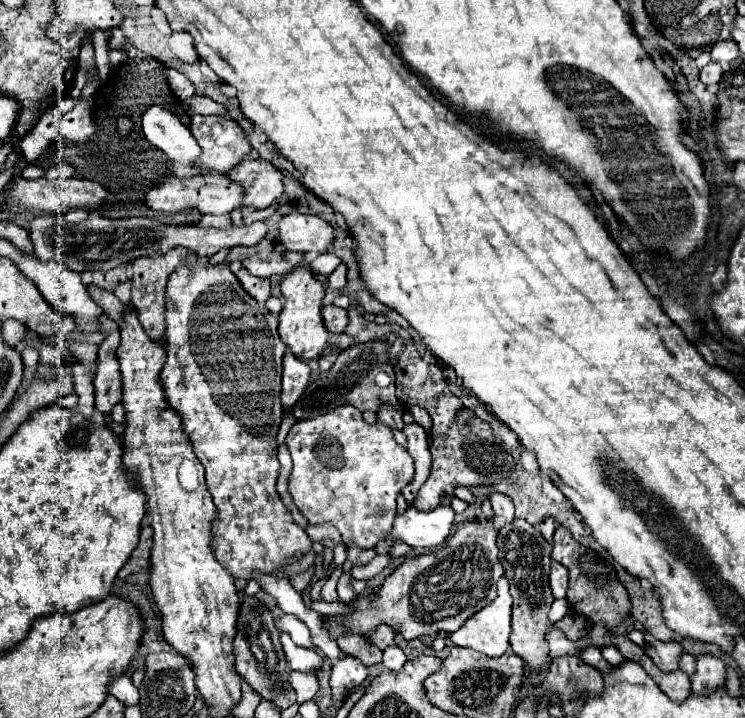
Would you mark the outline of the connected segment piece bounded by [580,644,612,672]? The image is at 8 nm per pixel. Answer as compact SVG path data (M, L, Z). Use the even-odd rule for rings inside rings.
M588 644L588 646L584 646L584 648L580 650L580 660L586 662L586 664L590 664L592 668L596 668L596 670L600 670L600 672L612 670L612 666L602 658L600 648L598 648L598 646L592 646L592 644Z

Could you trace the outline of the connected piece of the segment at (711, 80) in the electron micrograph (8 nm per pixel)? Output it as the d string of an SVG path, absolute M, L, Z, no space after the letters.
M708 62L702 70L700 70L700 82L710 86L710 84L718 84L722 76L722 68L718 62Z

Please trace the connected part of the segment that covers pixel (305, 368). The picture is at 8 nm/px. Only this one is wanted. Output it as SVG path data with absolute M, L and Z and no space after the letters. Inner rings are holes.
M292 352L284 354L284 374L282 374L282 406L290 408L298 402L310 382L310 366L298 360Z

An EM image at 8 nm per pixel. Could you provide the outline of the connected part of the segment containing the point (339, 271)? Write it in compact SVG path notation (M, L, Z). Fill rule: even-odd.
M340 264L330 276L328 276L328 286L332 290L342 290L346 286L346 266Z

